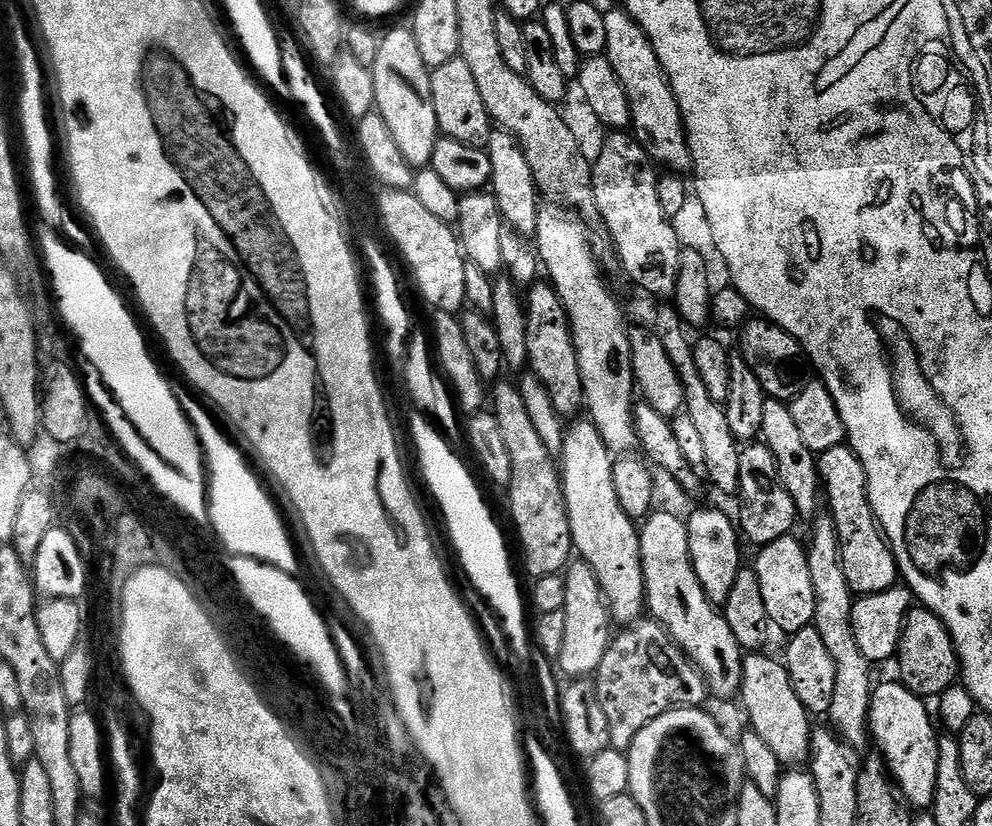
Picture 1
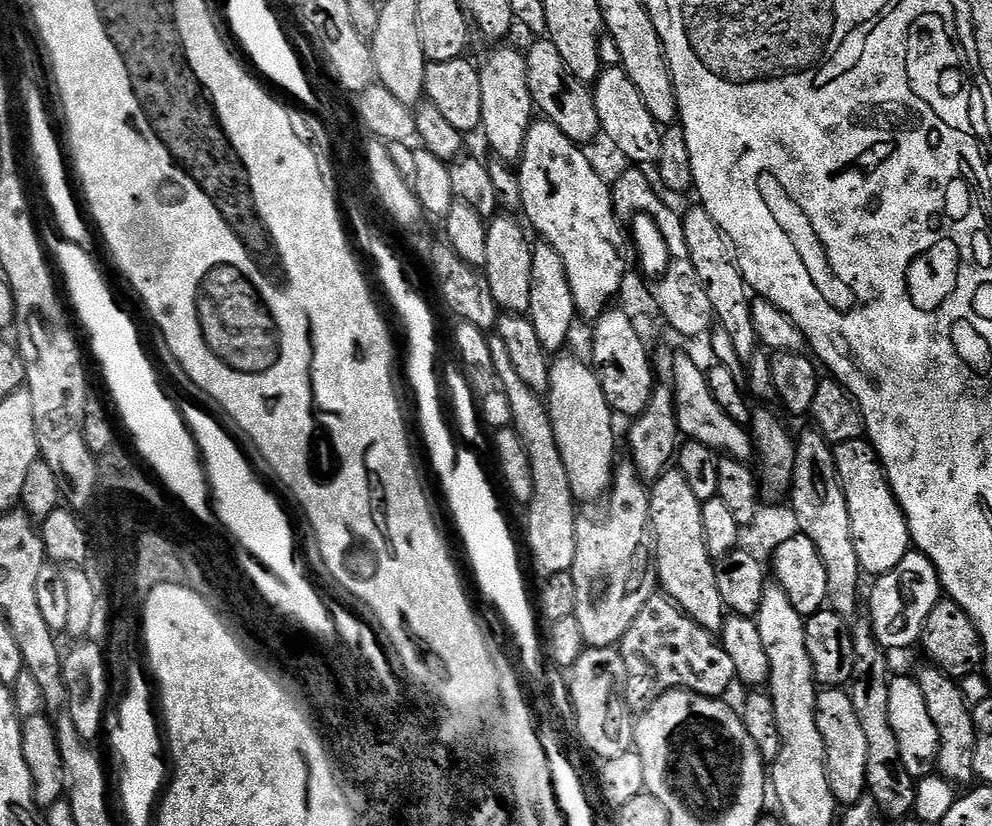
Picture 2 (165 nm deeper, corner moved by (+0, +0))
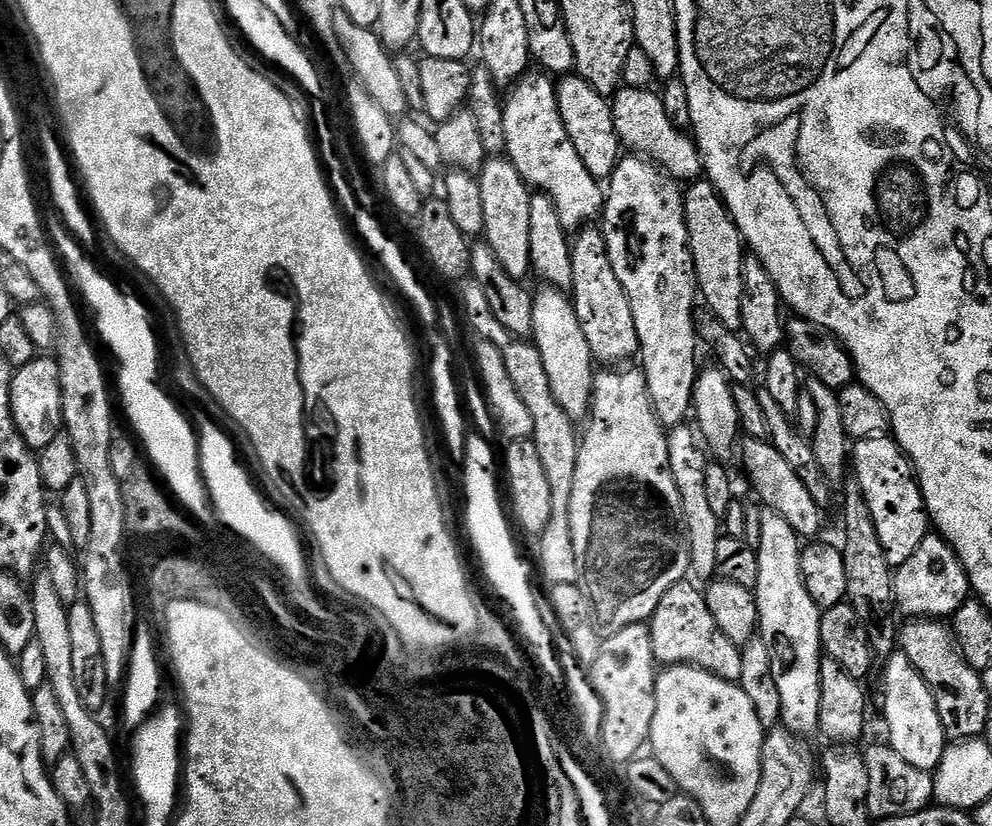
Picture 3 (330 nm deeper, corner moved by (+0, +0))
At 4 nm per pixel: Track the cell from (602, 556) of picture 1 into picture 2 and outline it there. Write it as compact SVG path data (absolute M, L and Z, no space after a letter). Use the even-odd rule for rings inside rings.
M560 354L552 360L552 369L550 370L550 388L546 393L546 403L548 405L548 413L552 419L554 426L554 438L558 442L558 450L562 454L562 462L566 465L566 475L570 478L570 490L576 495L577 501L584 502L584 500L603 501L608 495L608 489L612 487L612 478L614 475L614 463L612 459L616 456L616 432L612 429L612 420L614 421L614 413L612 407L606 402L606 394L602 394L602 386L600 379L596 376L595 367L583 364L576 356L564 356Z

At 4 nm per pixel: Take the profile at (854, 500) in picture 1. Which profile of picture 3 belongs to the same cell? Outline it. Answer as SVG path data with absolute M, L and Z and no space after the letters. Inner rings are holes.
M891 435L878 438L866 438L855 441L850 448L850 472L856 478L861 493L870 508L870 518L874 518L874 530L878 530L878 542L882 542L882 550L886 554L886 562L893 570L900 568L914 550L930 535L930 517L924 508L924 495L920 493L920 485L916 473L900 445Z

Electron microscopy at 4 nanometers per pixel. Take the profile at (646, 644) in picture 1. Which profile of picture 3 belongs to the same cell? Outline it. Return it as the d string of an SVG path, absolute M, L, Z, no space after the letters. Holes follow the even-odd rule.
M688 578L670 586L670 590L662 594L662 602L658 602L651 620L647 621L657 665L691 664L694 668L705 668L723 680L739 682L742 678L741 645L730 642L730 638L722 634L718 622L714 622L714 614L710 614L710 606L706 606L703 591L695 586Z

